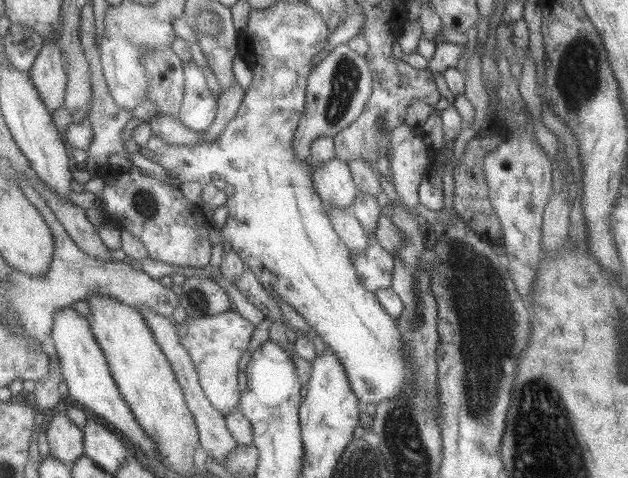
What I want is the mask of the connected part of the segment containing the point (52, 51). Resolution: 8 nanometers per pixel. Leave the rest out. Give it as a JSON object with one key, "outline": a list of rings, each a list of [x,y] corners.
{"outline":[[[58,37],[48,38],[32,68],[27,71],[50,112],[65,106],[69,74],[63,62],[64,55]]]}

